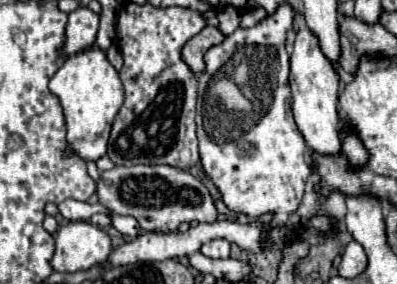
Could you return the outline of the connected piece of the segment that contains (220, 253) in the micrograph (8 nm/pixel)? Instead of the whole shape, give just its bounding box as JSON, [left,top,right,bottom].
[200,239,230,259]

